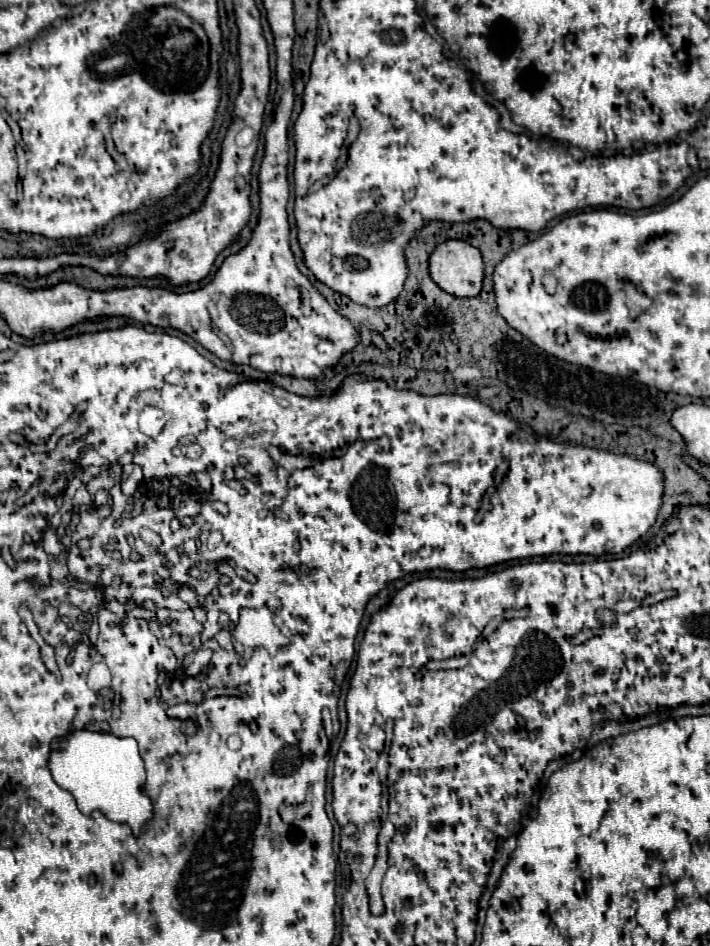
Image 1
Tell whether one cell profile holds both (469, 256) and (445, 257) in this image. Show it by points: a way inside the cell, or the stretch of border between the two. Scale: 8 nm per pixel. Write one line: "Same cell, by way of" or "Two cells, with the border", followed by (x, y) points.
Same cell, by way of (457, 261)

